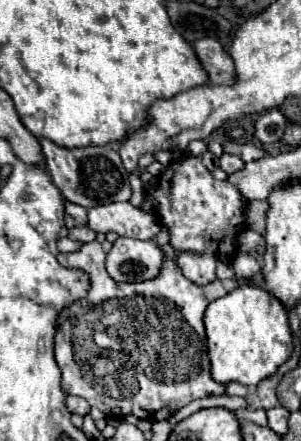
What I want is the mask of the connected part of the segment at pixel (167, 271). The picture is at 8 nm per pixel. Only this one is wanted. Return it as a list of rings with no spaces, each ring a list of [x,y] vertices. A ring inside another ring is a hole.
[[[98,241],[84,243],[76,253],[58,253],[58,263],[64,267],[80,267],[88,271],[92,287],[86,299],[76,301],[72,307],[64,309],[58,317],[56,333],[56,363],[62,371],[62,391],[68,395],[84,397],[92,407],[98,407],[106,417],[136,415],[138,419],[164,421],[184,405],[194,399],[208,395],[224,395],[226,385],[216,383],[210,375],[210,359],[206,347],[204,331],[204,311],[210,301],[226,295],[226,287],[220,279],[208,285],[192,283],[182,275],[176,261],[164,259],[160,273],[154,279],[140,283],[118,283],[104,267],[106,253]],[[70,321],[70,333],[62,333],[62,327]],[[94,333],[108,333],[110,343],[98,345]]]

